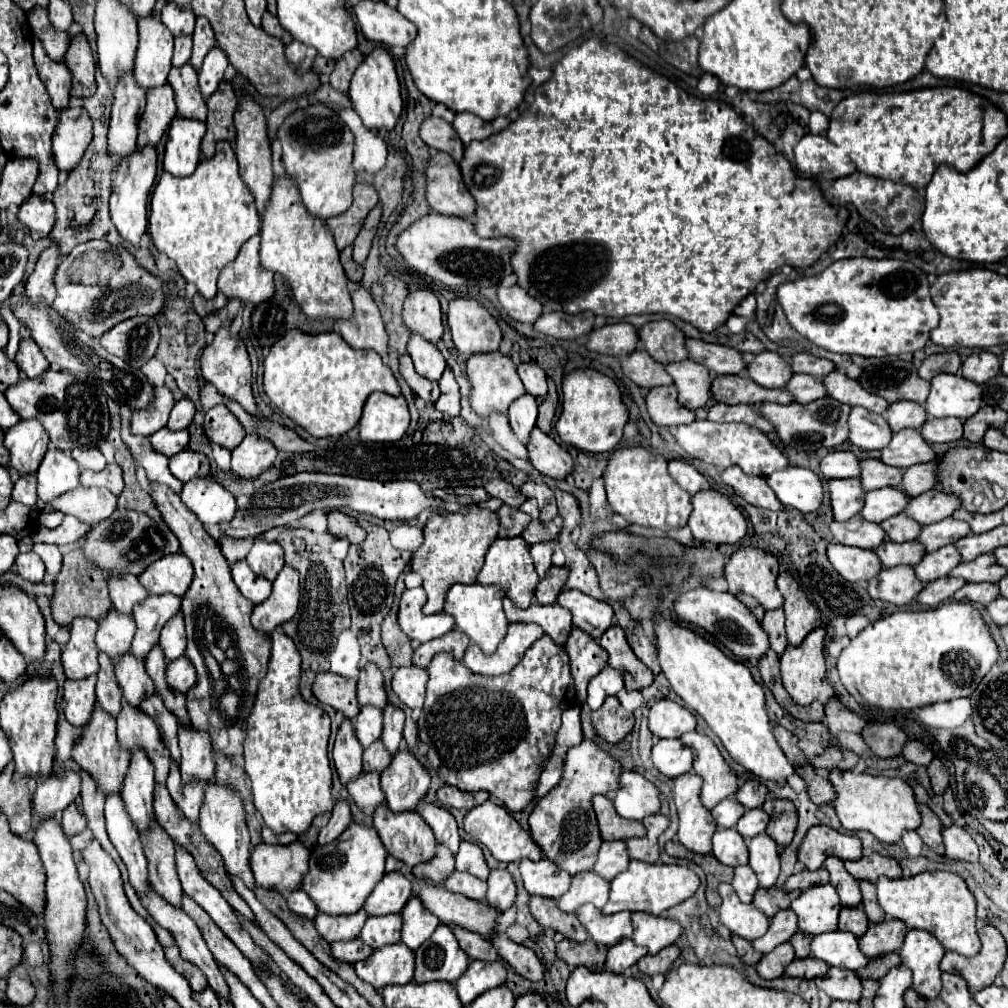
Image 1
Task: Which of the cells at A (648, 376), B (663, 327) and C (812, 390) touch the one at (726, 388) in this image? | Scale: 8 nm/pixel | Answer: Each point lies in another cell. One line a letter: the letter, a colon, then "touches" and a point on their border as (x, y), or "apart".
A: apart
B: apart
C: touches (790, 392)

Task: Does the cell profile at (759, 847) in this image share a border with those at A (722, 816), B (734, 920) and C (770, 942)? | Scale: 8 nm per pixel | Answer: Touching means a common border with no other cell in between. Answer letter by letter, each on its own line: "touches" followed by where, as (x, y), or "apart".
A: apart
B: apart
C: apart

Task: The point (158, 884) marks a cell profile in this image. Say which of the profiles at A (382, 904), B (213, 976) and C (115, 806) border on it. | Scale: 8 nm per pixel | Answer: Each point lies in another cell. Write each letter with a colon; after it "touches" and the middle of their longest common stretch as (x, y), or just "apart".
A: apart
B: touches (164, 899)
C: touches (146, 861)

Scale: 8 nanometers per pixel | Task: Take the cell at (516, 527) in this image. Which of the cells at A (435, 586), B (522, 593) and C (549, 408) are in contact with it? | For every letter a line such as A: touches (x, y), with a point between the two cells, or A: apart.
A: touches (499, 524)
B: touches (509, 537)
C: apart

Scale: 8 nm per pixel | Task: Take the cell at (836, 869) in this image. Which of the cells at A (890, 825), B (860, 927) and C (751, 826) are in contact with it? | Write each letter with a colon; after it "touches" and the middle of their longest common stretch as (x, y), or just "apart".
A: apart
B: touches (851, 906)
C: apart

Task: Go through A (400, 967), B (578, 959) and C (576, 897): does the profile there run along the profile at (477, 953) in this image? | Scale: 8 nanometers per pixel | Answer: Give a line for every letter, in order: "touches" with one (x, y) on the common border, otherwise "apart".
A: apart
B: apart
C: apart

